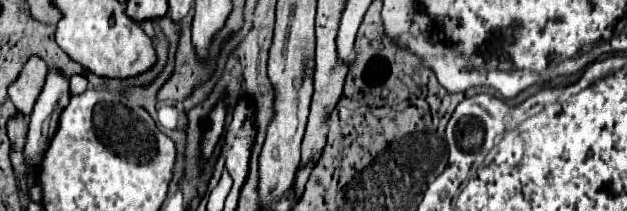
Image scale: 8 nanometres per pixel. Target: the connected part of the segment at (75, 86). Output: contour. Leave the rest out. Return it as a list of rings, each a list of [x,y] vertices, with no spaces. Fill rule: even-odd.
[[[76,74],[70,77],[70,92],[73,94],[81,94],[88,88],[88,80],[85,76]]]

